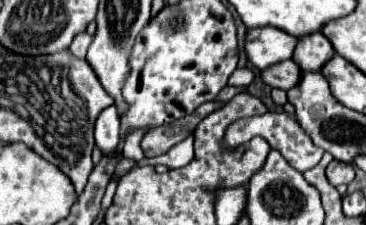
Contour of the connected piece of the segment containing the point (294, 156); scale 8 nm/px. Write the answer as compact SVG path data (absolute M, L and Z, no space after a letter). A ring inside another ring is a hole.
M268 112L268 114L262 114L262 116L242 118L242 120L234 122L234 124L230 126L230 130L226 130L224 142L226 142L228 148L234 148L234 146L238 146L238 144L248 142L248 140L254 138L254 136L266 138L266 142L268 142L274 150L278 150L278 152L286 158L286 162L288 162L292 168L296 168L296 170L302 172L302 174L304 174L306 170L314 168L314 166L322 160L322 154L324 154L322 148L318 148L318 146L314 146L314 142L310 142L310 136L306 136L306 132L300 128L300 124L296 122L296 118L290 116L290 114L286 114L286 112Z

